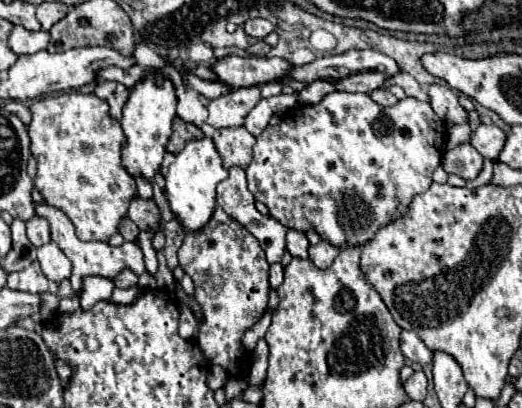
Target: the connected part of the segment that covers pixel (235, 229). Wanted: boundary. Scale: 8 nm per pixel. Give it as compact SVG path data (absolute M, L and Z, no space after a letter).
M216 206L212 218L200 232L186 232L178 250L178 260L182 270L194 280L194 298L204 314L198 332L200 350L212 364L222 366L230 376L246 374L246 356L240 352L240 340L244 332L264 316L268 306L270 264L266 262L264 250L242 224Z

